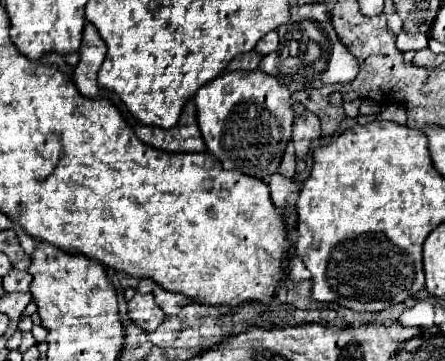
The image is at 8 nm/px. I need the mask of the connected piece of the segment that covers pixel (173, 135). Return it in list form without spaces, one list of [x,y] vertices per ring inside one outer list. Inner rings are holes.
[[[194,101],[186,103],[176,127],[160,129],[160,127],[154,127],[154,125],[138,123],[134,131],[136,131],[138,139],[142,139],[144,143],[148,143],[156,149],[162,149],[162,151],[188,153],[188,151],[204,151],[206,149],[202,135],[198,131]]]

